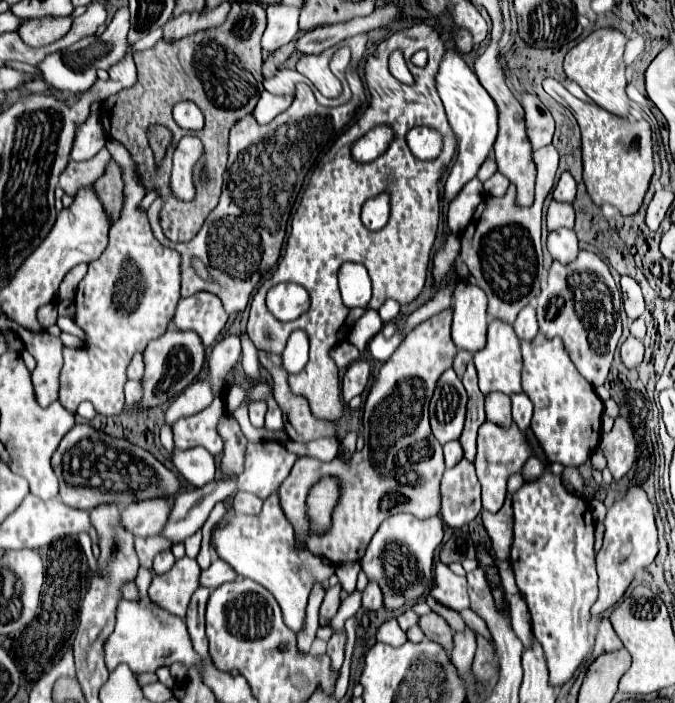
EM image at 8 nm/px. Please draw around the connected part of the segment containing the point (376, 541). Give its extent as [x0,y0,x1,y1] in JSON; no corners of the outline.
[361,513,443,611]

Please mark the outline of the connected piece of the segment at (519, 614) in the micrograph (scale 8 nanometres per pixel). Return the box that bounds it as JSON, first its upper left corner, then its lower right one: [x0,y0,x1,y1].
[509,595,531,645]

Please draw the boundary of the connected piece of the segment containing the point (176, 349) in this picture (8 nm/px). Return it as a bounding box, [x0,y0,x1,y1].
[135,329,205,409]

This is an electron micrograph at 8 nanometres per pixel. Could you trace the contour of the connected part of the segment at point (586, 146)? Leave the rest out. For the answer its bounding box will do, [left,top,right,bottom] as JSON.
[543,79,653,215]

